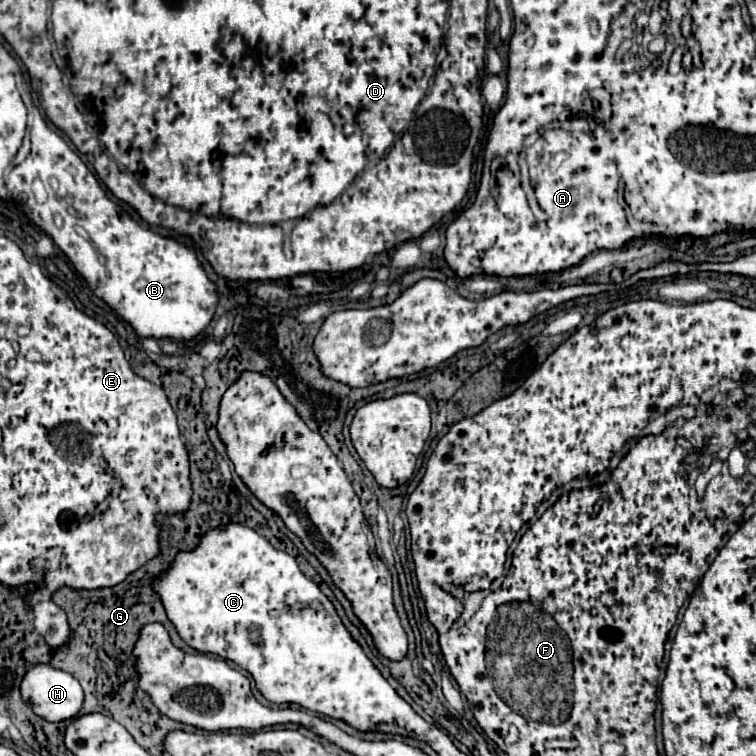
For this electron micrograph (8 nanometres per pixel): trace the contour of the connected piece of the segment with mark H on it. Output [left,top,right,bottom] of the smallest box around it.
[19,664,83,722]

